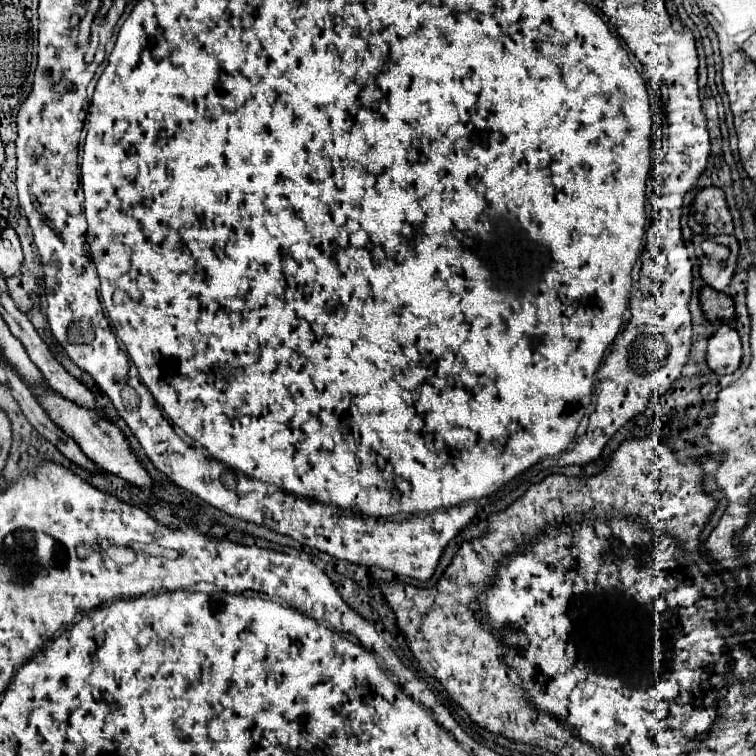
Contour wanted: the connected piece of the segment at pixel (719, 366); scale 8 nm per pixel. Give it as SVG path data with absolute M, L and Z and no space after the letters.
M722 325L708 343L708 367L718 375L736 373L742 363L742 341L736 329Z

